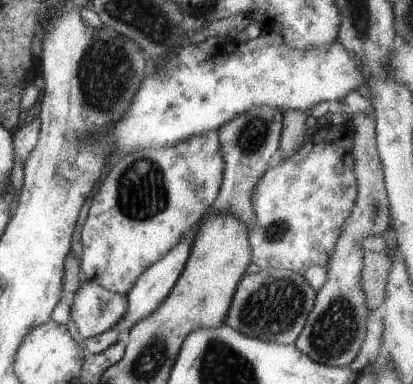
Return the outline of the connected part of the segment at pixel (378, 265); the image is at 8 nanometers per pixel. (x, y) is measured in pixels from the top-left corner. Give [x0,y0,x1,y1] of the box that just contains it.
[361,251,391,310]

